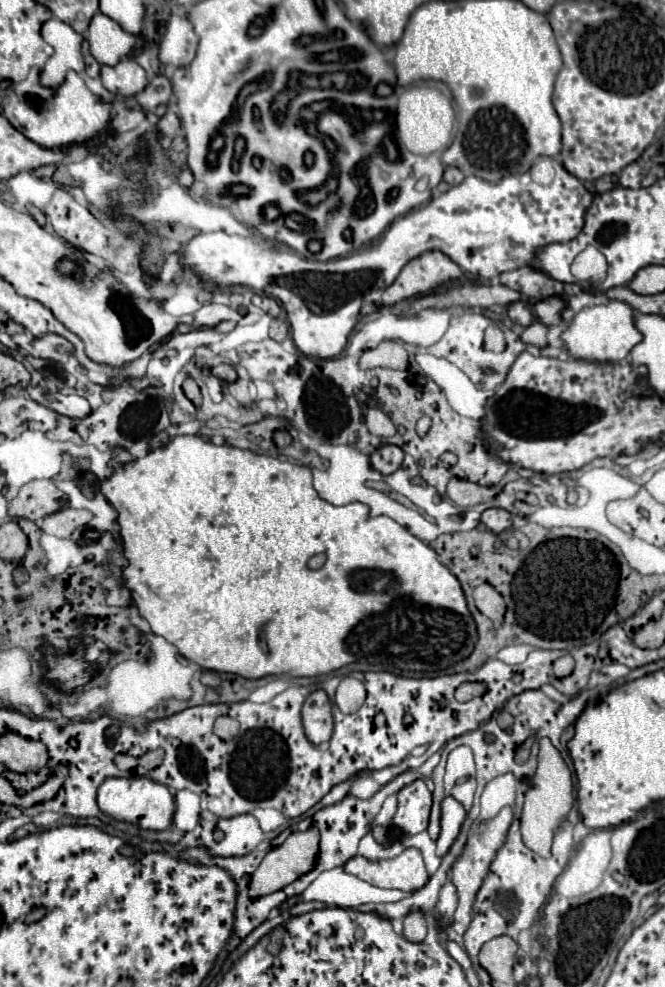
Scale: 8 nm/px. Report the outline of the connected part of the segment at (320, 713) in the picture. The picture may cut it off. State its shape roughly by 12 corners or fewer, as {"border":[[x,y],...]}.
{"border":[[324,690],[302,708],[306,738],[324,744],[332,736],[332,704]]}

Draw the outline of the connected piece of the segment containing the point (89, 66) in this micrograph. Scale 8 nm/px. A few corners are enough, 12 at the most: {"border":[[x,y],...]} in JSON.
{"border":[[86,40],[82,54],[86,60],[86,74],[98,78],[100,64],[92,58]]}

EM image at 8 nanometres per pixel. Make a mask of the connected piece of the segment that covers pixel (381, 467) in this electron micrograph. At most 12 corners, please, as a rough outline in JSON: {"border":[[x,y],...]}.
{"border":[[382,446],[370,454],[380,474],[394,474],[404,452],[398,446]]}

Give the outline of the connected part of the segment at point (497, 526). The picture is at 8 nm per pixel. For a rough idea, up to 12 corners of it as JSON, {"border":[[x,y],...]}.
{"border":[[500,508],[484,510],[480,522],[494,534],[512,526],[510,514]]}

